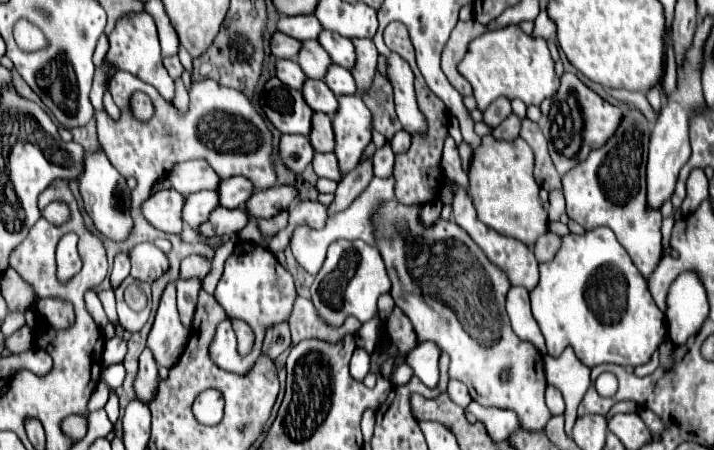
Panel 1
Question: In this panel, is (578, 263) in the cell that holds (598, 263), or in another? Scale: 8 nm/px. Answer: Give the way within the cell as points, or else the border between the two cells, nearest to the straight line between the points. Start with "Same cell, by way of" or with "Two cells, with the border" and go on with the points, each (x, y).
Same cell, by way of (587, 270)

